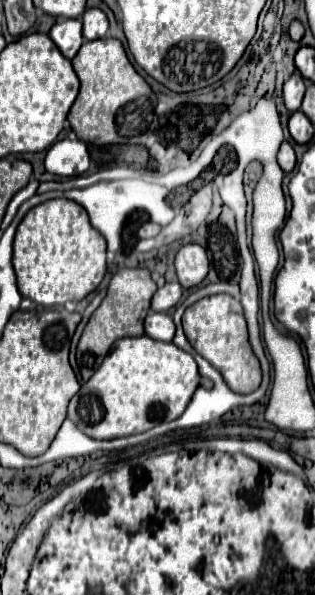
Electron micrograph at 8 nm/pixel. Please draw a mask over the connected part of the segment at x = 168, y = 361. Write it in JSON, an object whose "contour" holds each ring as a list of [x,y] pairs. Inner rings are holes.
{"contour":[[[148,336],[122,338],[104,358],[102,366],[94,372],[94,376],[86,384],[82,384],[80,392],[70,400],[68,418],[94,440],[112,440],[120,436],[146,432],[160,422],[176,420],[186,410],[198,384],[200,374],[194,358],[188,352],[174,346],[172,342],[158,342]]]}

